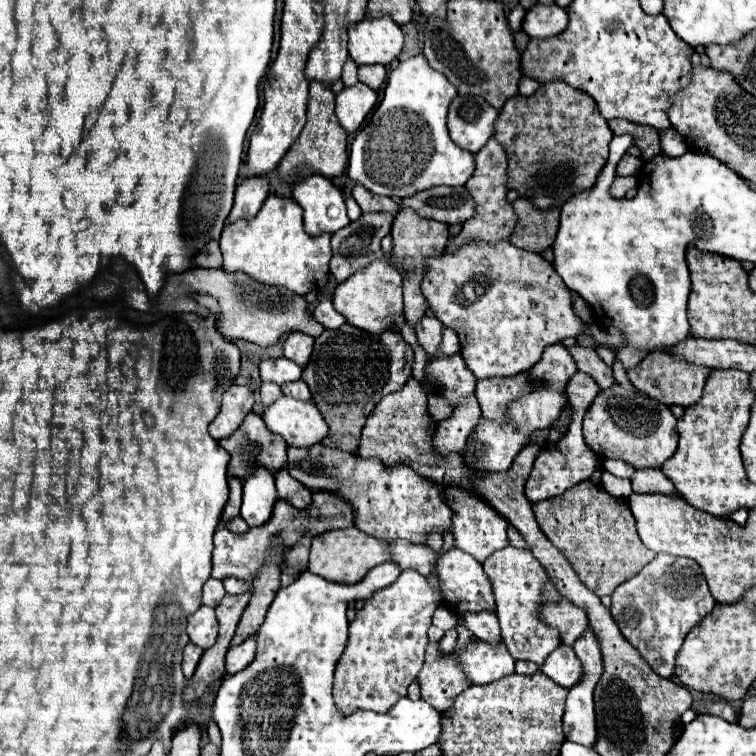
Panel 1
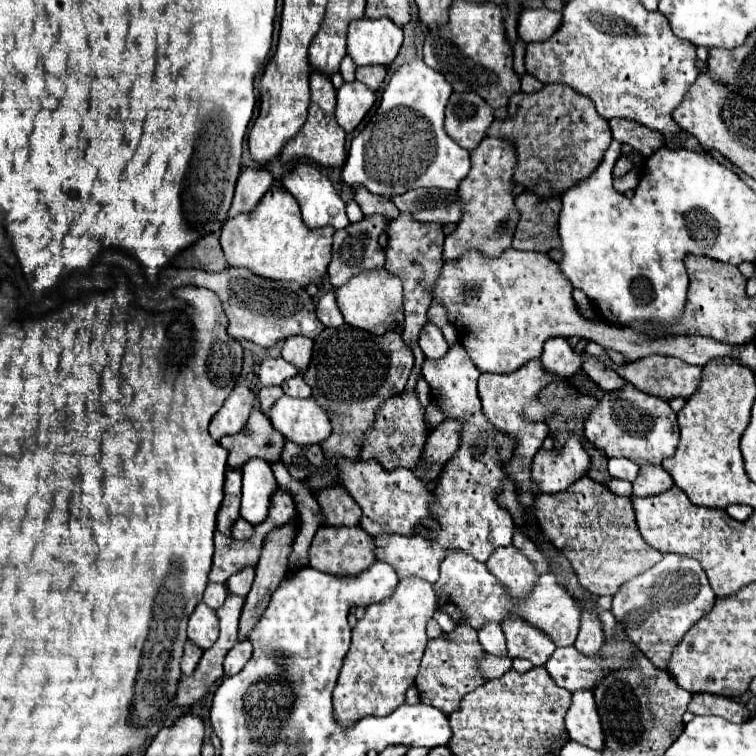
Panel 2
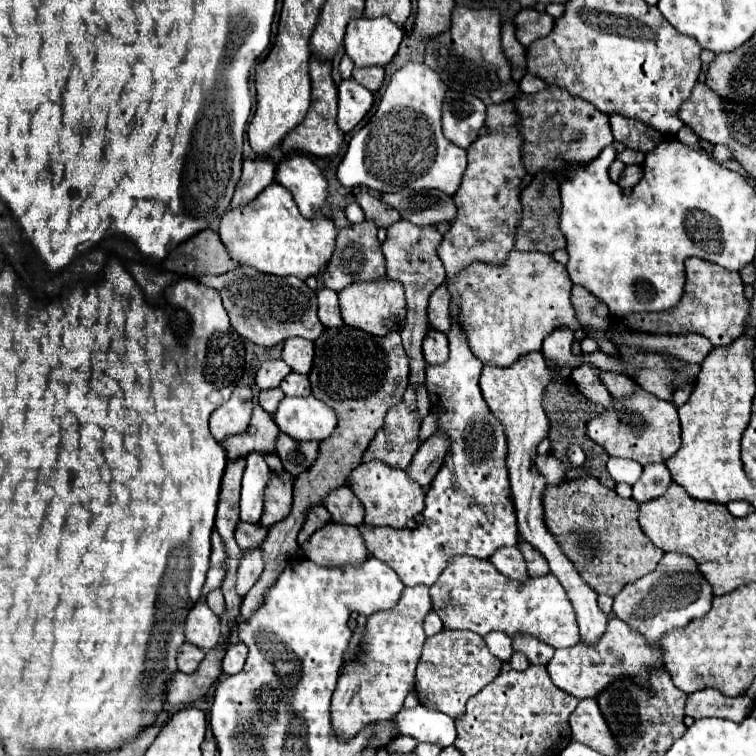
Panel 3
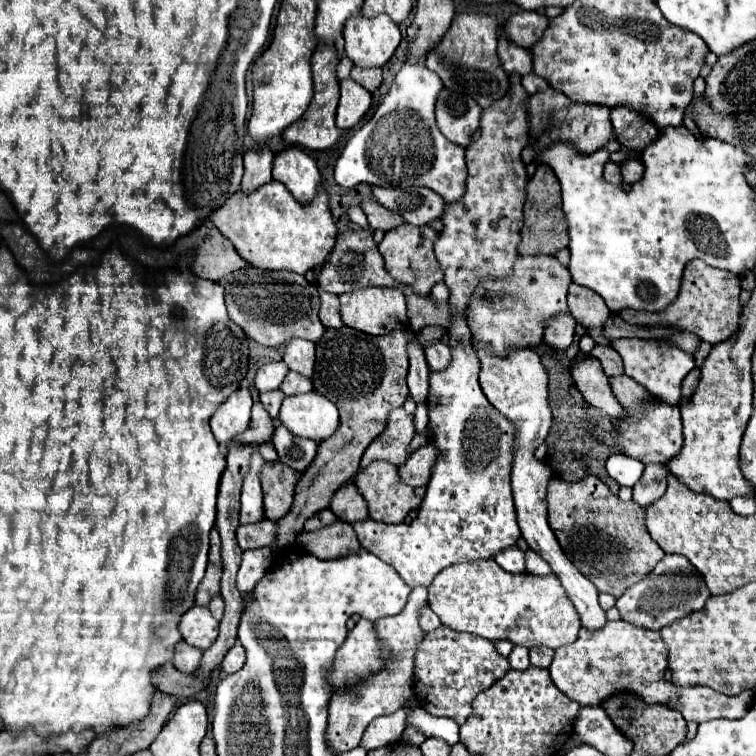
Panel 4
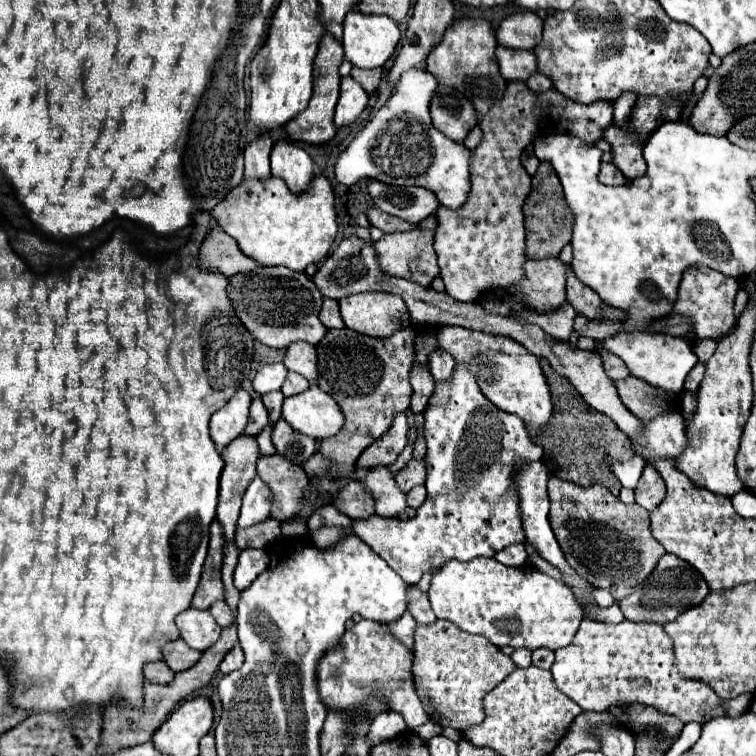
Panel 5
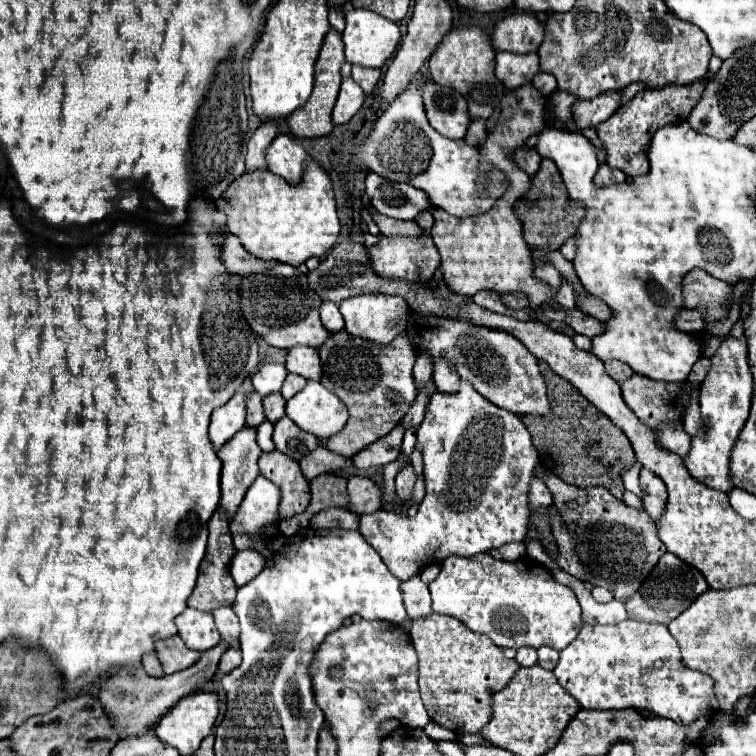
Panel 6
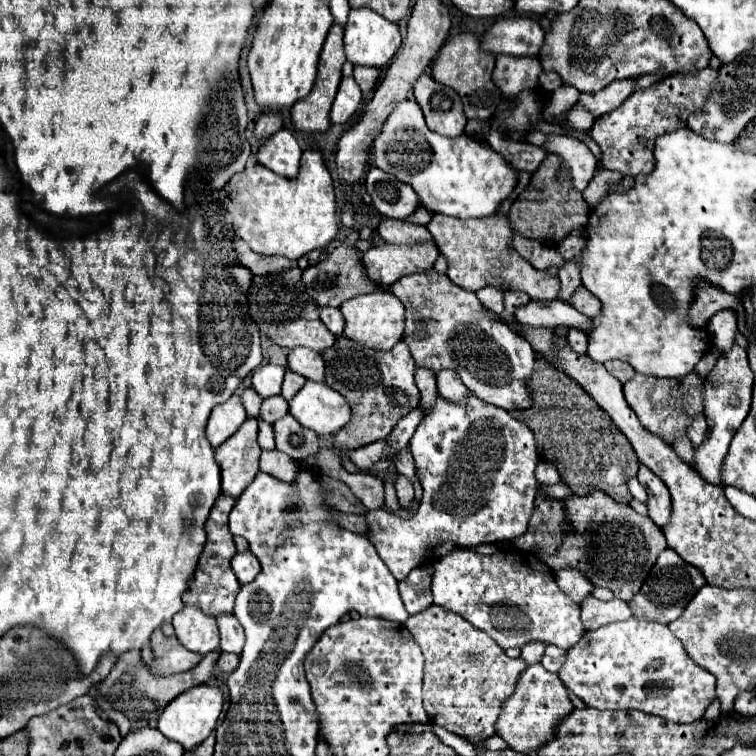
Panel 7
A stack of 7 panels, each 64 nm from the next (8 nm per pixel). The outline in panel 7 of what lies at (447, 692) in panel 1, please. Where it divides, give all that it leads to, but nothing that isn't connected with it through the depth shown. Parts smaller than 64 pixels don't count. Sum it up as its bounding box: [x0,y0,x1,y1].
[404,606,526,740]

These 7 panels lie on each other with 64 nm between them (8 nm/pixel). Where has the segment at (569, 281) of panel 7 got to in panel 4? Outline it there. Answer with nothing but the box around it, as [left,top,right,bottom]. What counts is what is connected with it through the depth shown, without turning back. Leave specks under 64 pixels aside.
[544,314,576,352]

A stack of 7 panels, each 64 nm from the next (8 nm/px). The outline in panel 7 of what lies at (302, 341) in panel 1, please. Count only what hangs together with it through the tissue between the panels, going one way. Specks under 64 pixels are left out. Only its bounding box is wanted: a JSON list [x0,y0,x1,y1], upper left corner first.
[288,348,324,382]

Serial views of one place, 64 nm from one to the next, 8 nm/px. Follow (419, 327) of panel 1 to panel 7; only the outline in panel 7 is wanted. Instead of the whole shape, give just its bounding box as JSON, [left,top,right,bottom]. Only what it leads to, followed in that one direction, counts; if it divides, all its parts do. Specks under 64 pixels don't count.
[436,370,468,402]

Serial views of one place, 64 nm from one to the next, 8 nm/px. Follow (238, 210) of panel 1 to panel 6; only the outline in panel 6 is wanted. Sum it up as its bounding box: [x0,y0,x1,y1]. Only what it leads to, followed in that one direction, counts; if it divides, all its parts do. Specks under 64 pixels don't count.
[246,124,278,172]

